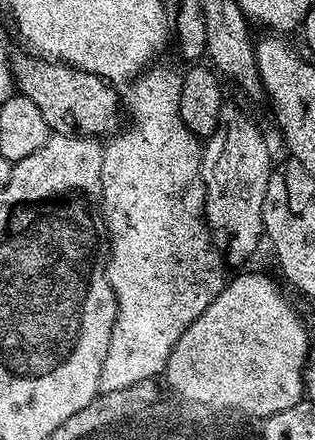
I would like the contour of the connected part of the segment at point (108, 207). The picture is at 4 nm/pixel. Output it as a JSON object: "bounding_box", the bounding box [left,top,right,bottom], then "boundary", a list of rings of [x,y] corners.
{"bounding_box":[99,66,225,392],"boundary":[[[148,66],[126,88],[128,91],[127,95],[125,91],[125,111],[126,114],[127,111],[131,114],[131,124],[127,128],[124,126],[122,129],[116,130],[103,143],[101,214],[104,223],[107,224],[107,238],[109,240],[109,250],[105,255],[105,270],[107,272],[107,280],[113,289],[115,300],[117,301],[117,317],[115,318],[113,331],[109,337],[109,353],[105,353],[105,365],[101,365],[101,377],[99,378],[100,392],[128,389],[128,387],[137,385],[138,383],[154,380],[156,378],[155,374],[158,371],[160,374],[166,368],[167,359],[171,356],[171,350],[177,345],[181,333],[185,333],[185,329],[189,329],[189,325],[193,325],[193,321],[197,321],[197,317],[201,317],[201,313],[205,313],[205,309],[209,309],[209,305],[215,300],[217,293],[221,293],[221,289],[225,285],[225,278],[223,279],[223,267],[225,268],[225,263],[221,258],[220,252],[218,255],[217,252],[211,251],[213,240],[207,216],[203,214],[207,187],[203,184],[203,149],[201,139],[200,136],[193,134],[189,130],[185,125],[185,121],[181,121],[181,113],[179,112],[183,77],[180,68],[155,66]]]}

